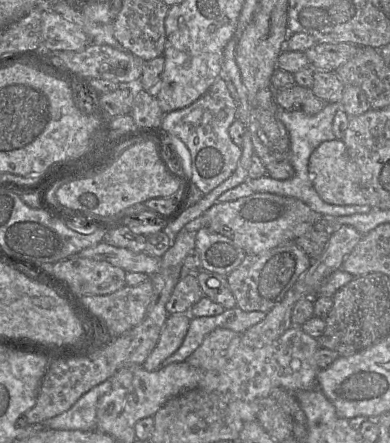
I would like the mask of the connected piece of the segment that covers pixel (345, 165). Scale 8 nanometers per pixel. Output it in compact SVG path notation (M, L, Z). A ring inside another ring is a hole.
M334 139L321 143L310 155L308 175L323 201L333 205L367 205L361 189L361 170L353 161L344 142Z

